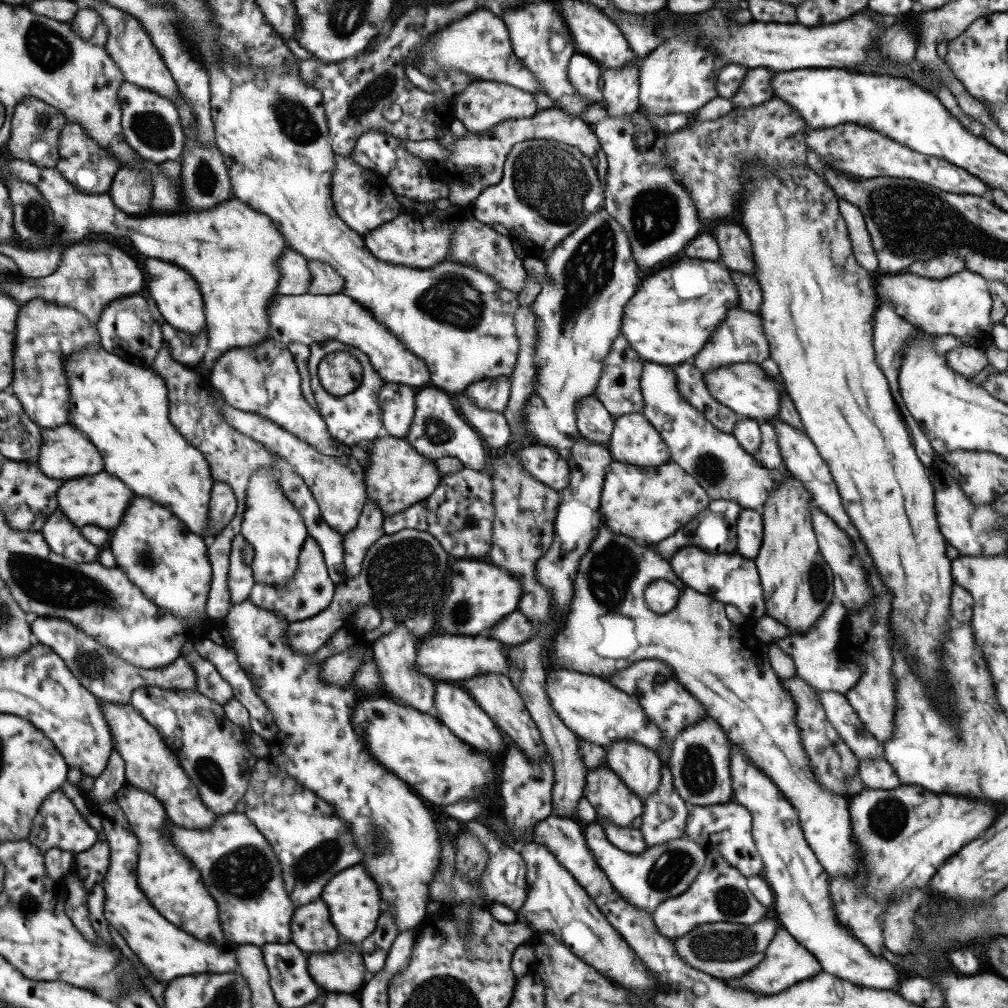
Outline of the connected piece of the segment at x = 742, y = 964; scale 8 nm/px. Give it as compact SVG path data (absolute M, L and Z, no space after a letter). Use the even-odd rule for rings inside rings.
M763 918L755 922L755 925L729 922L707 923L694 926L693 930L674 938L672 943L677 956L691 968L700 970L713 978L737 980L763 960L763 952L778 928L771 918Z

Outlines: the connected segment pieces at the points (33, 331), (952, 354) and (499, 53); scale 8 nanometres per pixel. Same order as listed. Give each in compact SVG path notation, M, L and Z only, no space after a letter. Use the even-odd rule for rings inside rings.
M34 298L17 308L14 328L13 347L13 378L9 391L17 398L19 405L31 422L42 429L51 429L69 424L69 383L63 373L64 356L81 350L84 346L95 343L100 346L100 338L96 327L76 310L68 306L59 306L52 302L45 302L42 298Z
M960 344L957 348L945 353L947 367L953 372L970 379L979 373L983 367L990 366L983 354L983 348Z
M479 8L472 16L459 18L447 24L443 30L430 34L418 56L418 70L427 77L436 72L462 72L478 78L479 81L495 81L513 86L532 95L542 92L535 75L520 62L510 47L508 32L502 20L491 11Z

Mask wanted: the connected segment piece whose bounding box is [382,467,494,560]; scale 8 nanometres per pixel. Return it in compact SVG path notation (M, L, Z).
M463 467L441 475L432 494L423 501L415 502L401 513L384 516L382 527L385 535L403 529L425 531L437 539L448 555L459 560L486 560L491 546L493 515L490 474L486 470L474 471Z

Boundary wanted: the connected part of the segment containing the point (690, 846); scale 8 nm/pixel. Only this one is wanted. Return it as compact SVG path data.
M595 821L583 825L582 833L587 851L613 890L629 905L647 911L649 915L664 900L685 892L705 863L705 850L685 835L661 845L645 846L645 851L639 854L628 854L607 842L603 829Z

